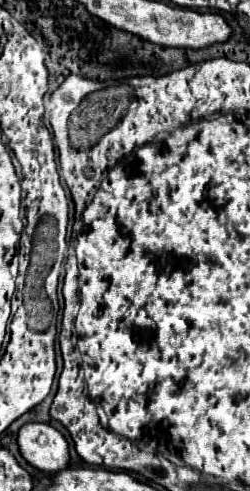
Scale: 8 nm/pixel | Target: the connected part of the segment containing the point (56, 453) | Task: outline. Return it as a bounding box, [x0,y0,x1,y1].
[19,423,69,473]

